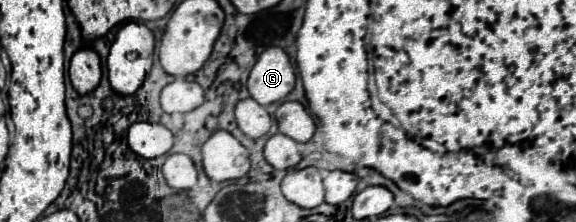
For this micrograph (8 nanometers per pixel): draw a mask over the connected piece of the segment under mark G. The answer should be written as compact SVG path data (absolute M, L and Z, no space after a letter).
M268 47L256 61L248 77L248 91L260 105L282 101L296 83L294 67L280 47Z

